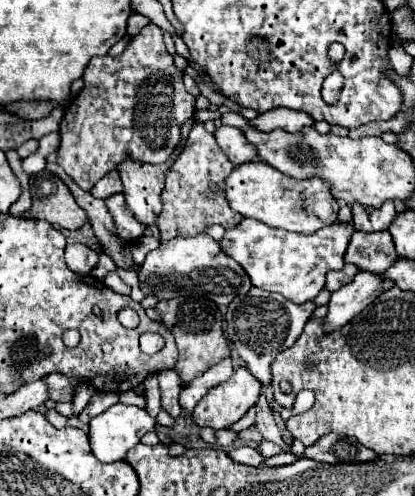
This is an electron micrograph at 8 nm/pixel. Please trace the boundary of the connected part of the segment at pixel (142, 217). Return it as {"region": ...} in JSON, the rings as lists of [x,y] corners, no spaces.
{"region":[[[193,117],[181,126],[181,141],[165,163],[151,165],[151,163],[139,163],[131,159],[119,163],[117,171],[121,173],[121,179],[123,179],[125,201],[141,223],[151,225],[161,213],[161,191],[165,187],[165,173],[183,151],[183,145],[186,143],[194,122]]]}

